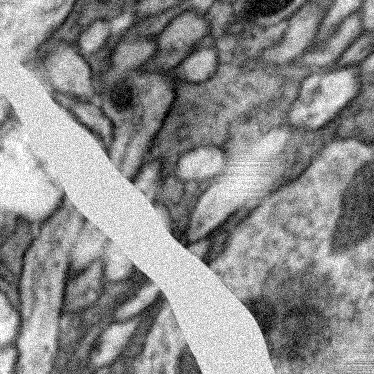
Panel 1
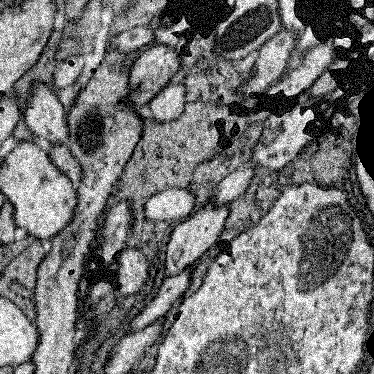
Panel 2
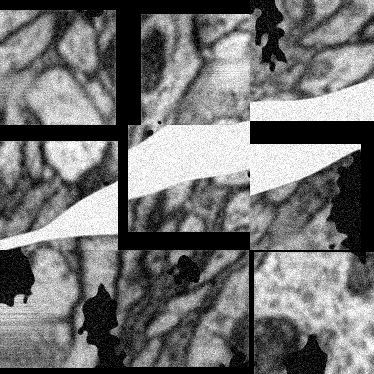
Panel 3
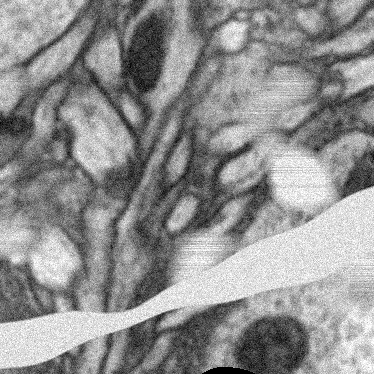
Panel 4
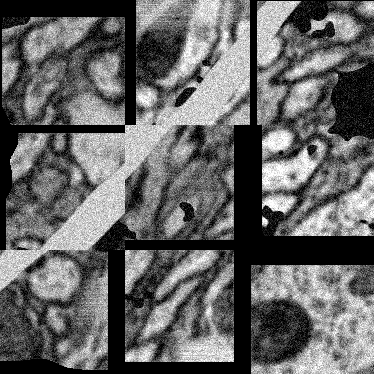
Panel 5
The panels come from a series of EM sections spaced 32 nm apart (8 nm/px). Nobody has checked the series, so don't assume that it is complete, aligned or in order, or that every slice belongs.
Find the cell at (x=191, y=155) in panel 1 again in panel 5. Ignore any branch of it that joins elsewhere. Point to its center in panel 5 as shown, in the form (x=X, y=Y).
(x=276, y=142)

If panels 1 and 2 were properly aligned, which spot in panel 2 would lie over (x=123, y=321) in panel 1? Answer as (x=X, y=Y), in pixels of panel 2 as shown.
(x=133, y=334)

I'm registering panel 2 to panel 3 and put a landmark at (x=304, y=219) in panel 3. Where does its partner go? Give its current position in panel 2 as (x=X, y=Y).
(x=263, y=213)

